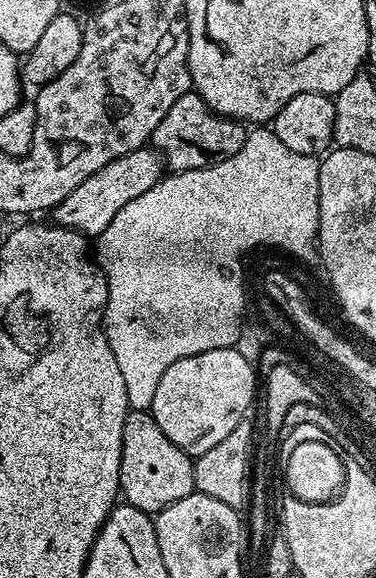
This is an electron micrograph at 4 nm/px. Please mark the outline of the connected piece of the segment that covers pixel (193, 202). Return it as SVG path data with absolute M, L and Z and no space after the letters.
M256 126L249 131L246 142L242 142L242 150L238 150L234 158L226 158L226 162L218 162L214 166L206 166L198 170L165 175L159 184L150 186L146 194L134 198L134 202L129 202L127 206L122 206L122 210L118 210L117 216L110 221L110 226L102 230L97 243L100 245L95 245L94 248L94 259L100 265L100 271L104 273L104 277L108 279L108 301L104 307L102 327L106 342L110 350L114 350L114 358L118 362L118 367L122 369L122 378L126 381L126 398L131 411L143 412L151 409L158 378L162 378L162 374L166 374L166 370L170 370L174 362L233 341L233 336L236 336L237 317L240 314L241 295L238 292L240 267L237 267L237 257L241 255L242 250L248 249L249 245L256 244L257 241L265 241L273 249L285 248L290 255L297 256L300 260L315 261L317 259L319 169L320 160L317 157L294 154L294 150L289 150L283 144L282 138L278 138L278 134L273 132L271 127Z

